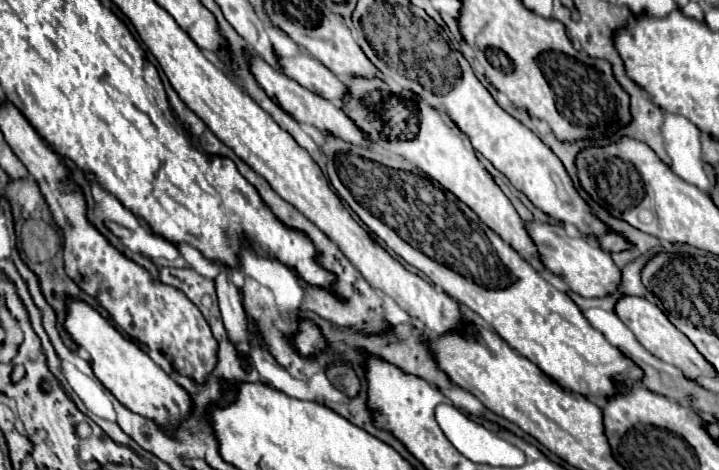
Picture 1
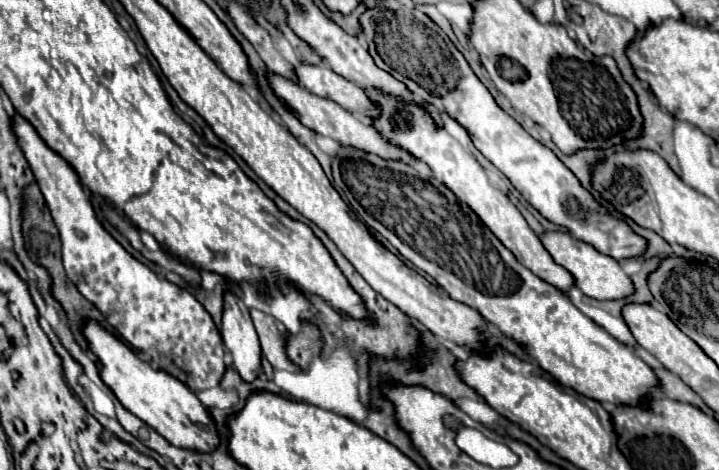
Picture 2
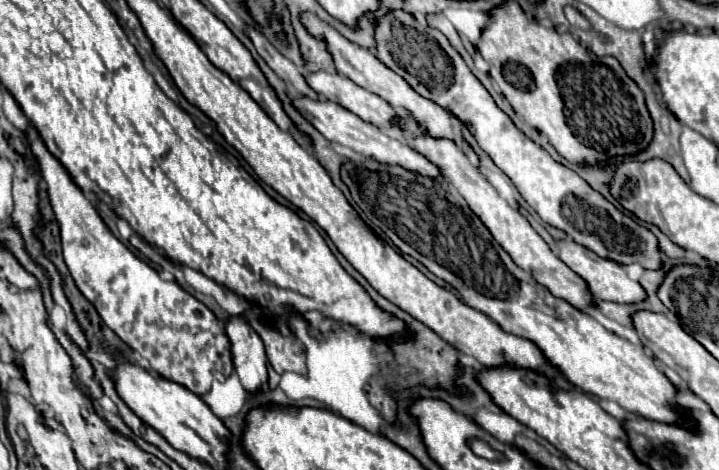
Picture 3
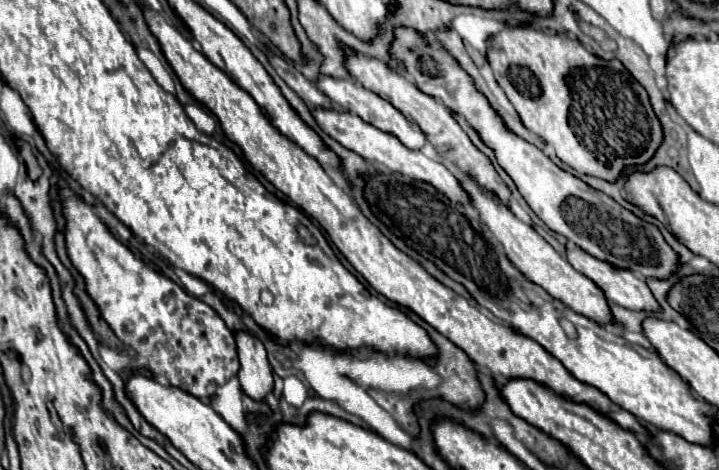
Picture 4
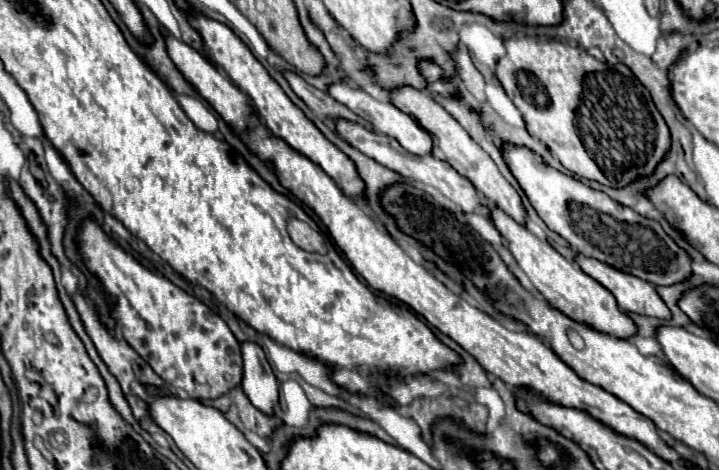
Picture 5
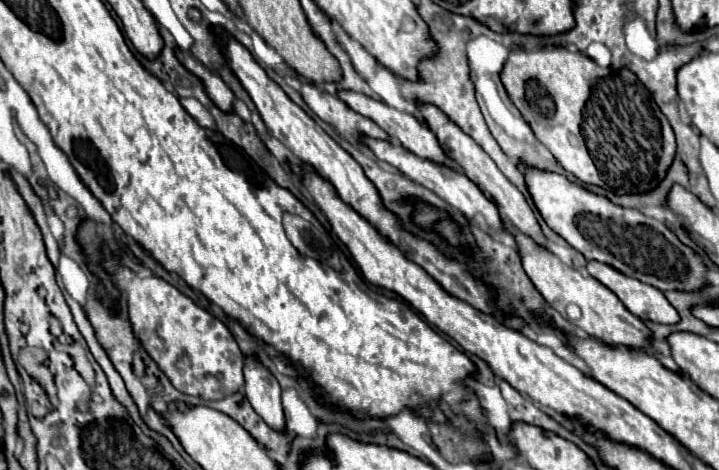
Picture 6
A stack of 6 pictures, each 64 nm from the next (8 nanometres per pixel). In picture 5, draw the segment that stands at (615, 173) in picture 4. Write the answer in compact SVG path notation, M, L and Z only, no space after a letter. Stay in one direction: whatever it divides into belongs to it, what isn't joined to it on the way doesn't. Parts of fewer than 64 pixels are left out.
M538 36L504 38L504 46L506 56L496 62L496 78L520 110L528 132L540 138L570 172L618 188L640 176L648 176L664 158L670 144L668 126L656 110L648 90L624 64L610 66L596 60L580 46L558 40L540 40Z

